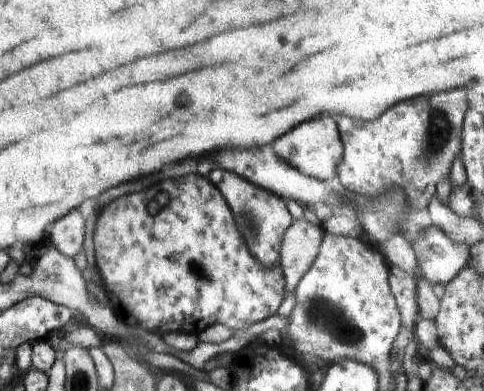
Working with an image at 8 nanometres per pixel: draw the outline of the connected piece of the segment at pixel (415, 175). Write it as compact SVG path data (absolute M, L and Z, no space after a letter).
M465 89L417 97L417 101L403 101L401 105L393 105L381 121L333 115L344 149L343 159L337 167L338 187L363 198L374 198L390 189L401 189L407 199L408 215L427 211L437 181L449 177L455 153L462 149L463 115L467 115Z

